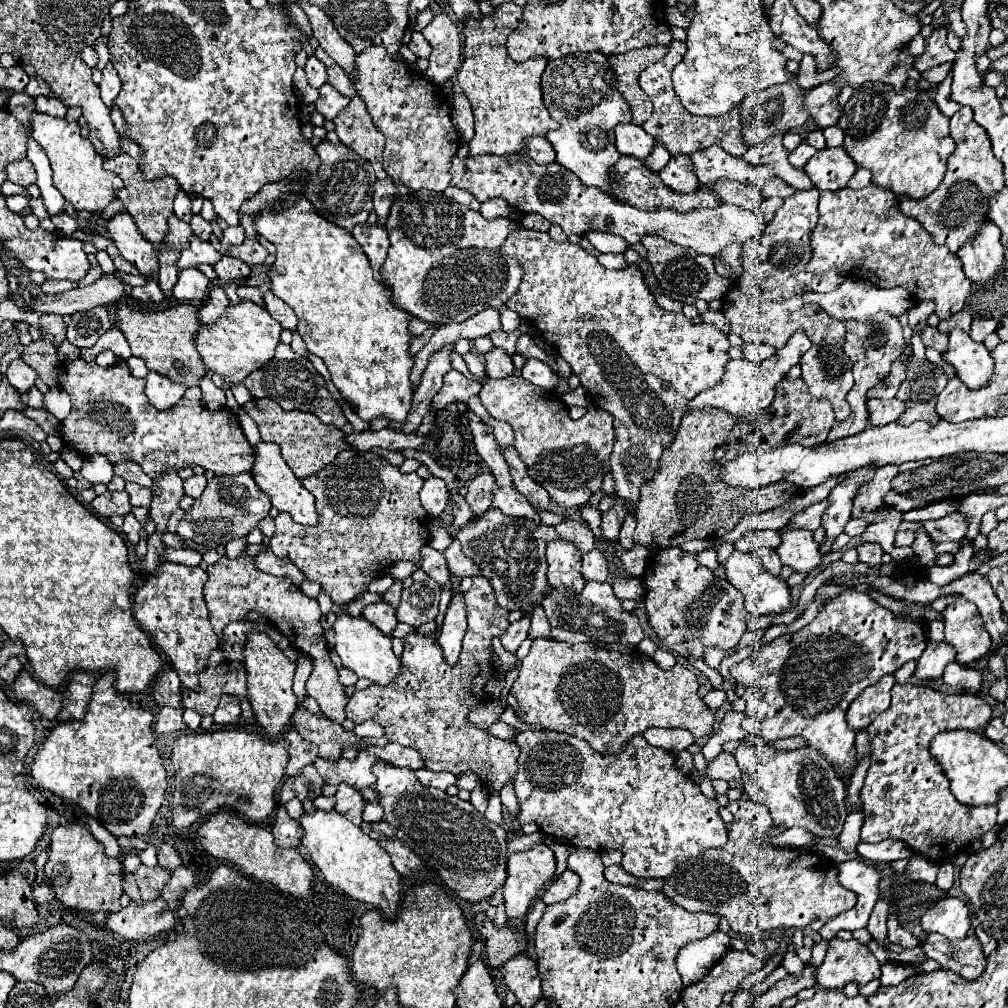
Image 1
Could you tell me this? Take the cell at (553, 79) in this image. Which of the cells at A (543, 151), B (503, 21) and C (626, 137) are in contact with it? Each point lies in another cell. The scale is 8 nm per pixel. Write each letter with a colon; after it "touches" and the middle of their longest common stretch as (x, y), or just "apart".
A: touches (551, 146)
B: touches (544, 103)
C: touches (614, 136)

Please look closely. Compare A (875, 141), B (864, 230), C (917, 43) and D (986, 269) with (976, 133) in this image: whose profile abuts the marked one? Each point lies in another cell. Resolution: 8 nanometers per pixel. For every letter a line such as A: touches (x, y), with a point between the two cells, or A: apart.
A: touches (944, 172)
B: touches (924, 229)
C: apart
D: touches (972, 236)

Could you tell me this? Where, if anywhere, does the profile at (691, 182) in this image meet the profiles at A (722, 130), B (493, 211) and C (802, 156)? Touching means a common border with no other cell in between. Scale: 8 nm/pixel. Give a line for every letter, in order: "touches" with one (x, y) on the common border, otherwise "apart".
A: touches (680, 153)
B: apart
C: apart

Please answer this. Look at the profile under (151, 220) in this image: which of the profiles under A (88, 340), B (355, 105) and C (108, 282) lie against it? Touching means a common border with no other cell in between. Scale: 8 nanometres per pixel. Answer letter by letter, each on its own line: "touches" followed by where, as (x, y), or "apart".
A: apart
B: apart
C: apart

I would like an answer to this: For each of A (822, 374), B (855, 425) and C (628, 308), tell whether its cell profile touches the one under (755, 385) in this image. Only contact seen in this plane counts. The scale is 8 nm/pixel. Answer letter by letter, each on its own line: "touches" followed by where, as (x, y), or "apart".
A: touches (803, 353)
B: apart
C: touches (709, 387)

